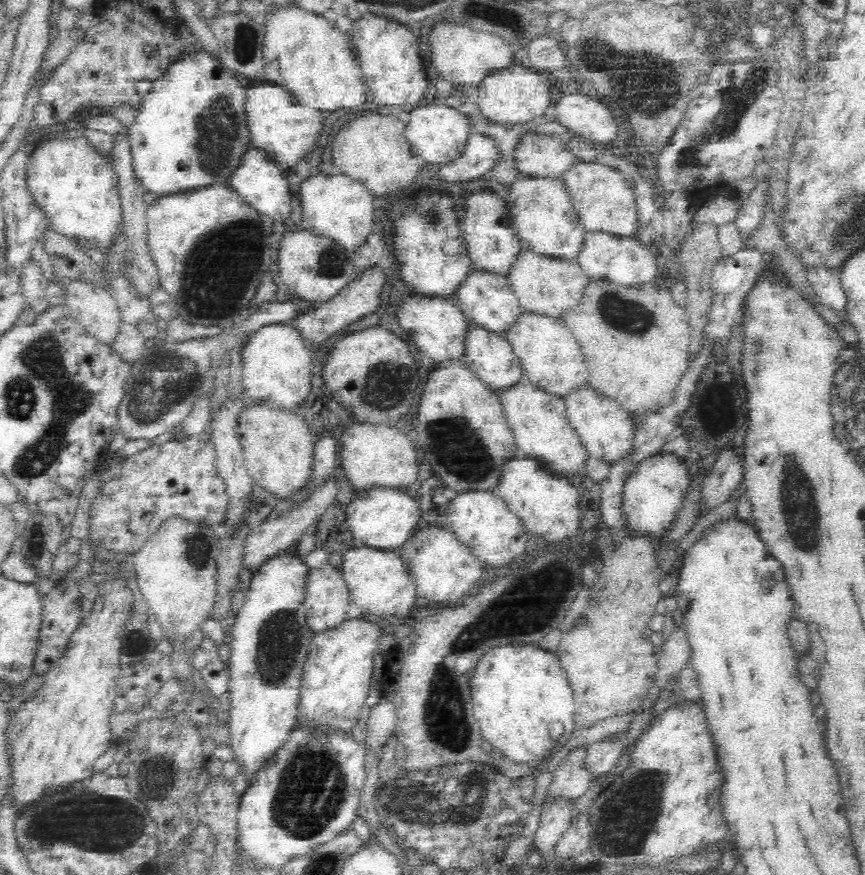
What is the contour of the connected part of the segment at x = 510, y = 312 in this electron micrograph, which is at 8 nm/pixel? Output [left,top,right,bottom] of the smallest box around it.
[456,270,524,335]

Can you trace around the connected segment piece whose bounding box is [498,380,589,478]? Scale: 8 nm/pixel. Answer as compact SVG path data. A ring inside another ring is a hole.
M525 380L504 392L498 392L498 396L507 425L514 435L517 458L535 460L539 467L558 477L570 478L572 474L587 477L589 454L570 425L564 399L546 394Z

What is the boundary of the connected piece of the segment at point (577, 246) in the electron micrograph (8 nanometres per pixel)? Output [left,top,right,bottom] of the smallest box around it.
[505,177,586,260]

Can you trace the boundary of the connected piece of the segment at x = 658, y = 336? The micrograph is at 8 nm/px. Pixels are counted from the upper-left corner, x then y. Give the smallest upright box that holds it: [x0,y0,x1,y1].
[563,282,690,414]

